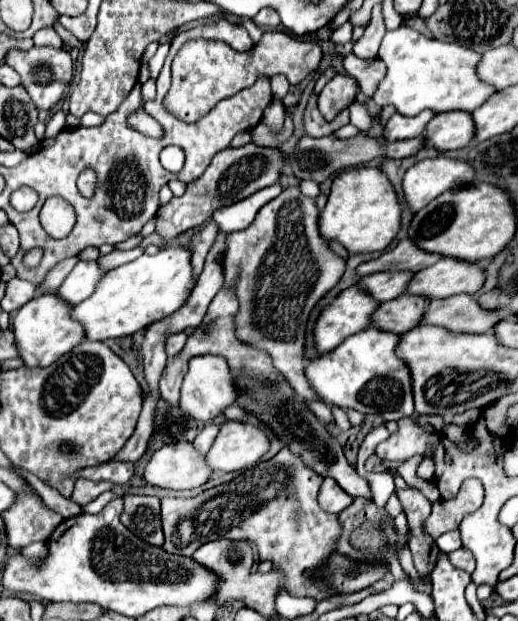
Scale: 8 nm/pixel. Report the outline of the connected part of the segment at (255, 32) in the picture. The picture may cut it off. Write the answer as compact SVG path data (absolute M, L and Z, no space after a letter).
M238 17L238 23L246 27L246 31L250 33L250 37L252 37L252 41L254 41L254 43L258 43L258 41L260 41L260 37L262 37L262 29L260 29L260 27L256 27L256 25L254 25L254 21L252 21L250 17Z

